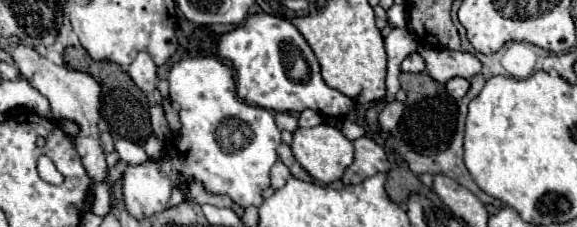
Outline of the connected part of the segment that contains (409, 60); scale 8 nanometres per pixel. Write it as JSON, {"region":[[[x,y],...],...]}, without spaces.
{"region":[[[418,53],[408,55],[408,57],[402,61],[402,71],[410,71],[410,73],[420,73],[420,71],[424,71],[422,57],[420,57]]]}

